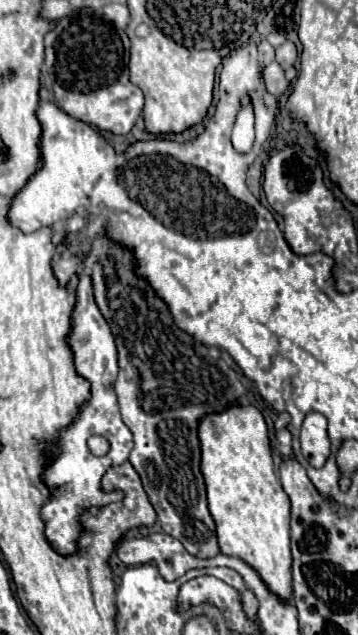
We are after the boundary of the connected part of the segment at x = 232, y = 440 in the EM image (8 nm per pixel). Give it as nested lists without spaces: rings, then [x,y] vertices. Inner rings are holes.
[[[235,406],[221,414],[207,414],[199,424],[201,440],[201,472],[207,484],[209,510],[217,524],[217,538],[221,552],[241,558],[257,574],[261,574],[267,588],[283,602],[291,602],[291,548],[289,548],[289,498],[283,492],[274,470],[272,448],[267,436],[267,424],[257,408]]]

